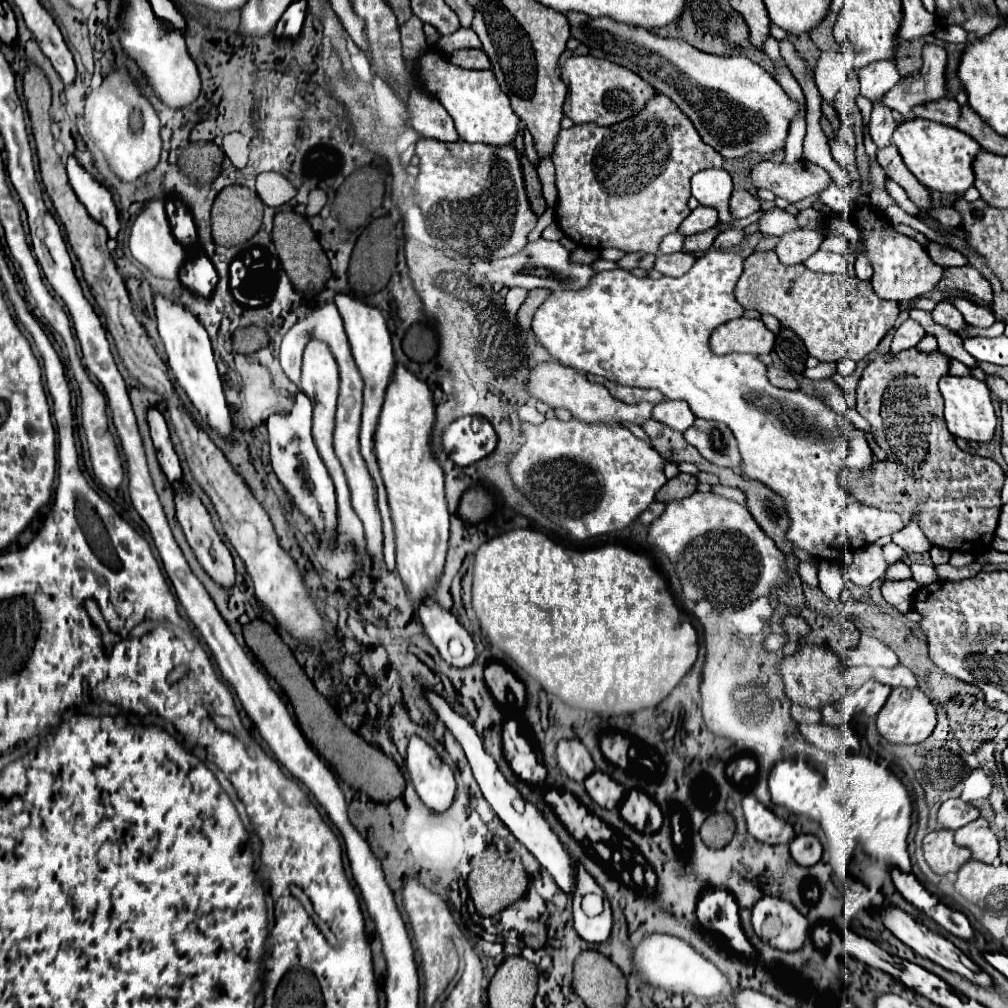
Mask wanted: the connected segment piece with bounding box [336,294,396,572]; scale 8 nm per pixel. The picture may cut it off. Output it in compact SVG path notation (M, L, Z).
M338 294L336 296L336 306L338 312L344 320L344 330L352 348L352 356L354 362L364 378L364 408L362 408L362 426L360 426L360 452L362 458L368 466L368 472L376 484L376 494L378 494L378 508L380 508L380 516L384 522L384 556L386 556L386 568L392 572L394 570L394 532L392 532L392 520L390 520L390 508L386 502L386 490L380 478L380 468L378 468L378 460L376 460L376 452L374 452L374 432L376 432L376 424L378 424L378 416L382 410L382 402L388 390L388 384L392 382L394 376L394 354L392 354L392 342L390 342L390 332L386 328L386 322L380 314L378 308L368 306L364 302L360 302L358 298L346 296L346 294Z

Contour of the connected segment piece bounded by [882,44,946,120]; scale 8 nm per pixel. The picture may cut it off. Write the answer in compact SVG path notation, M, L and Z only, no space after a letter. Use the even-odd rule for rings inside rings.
M924 44L922 46L922 68L908 82L896 84L888 94L884 94L882 102L894 110L900 110L904 120L914 118L914 106L922 102L932 102L946 96L944 88L944 68L946 68L946 52L942 46Z

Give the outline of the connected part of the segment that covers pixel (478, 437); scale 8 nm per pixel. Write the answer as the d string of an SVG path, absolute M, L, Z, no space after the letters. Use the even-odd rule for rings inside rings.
M458 418L446 426L442 434L442 448L456 466L468 466L488 456L496 446L496 432L488 420L480 430L472 430L472 418Z

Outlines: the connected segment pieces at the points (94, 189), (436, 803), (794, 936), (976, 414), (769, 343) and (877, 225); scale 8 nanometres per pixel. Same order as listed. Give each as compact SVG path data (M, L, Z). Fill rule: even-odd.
M72 156L68 158L66 168L68 168L70 186L76 192L78 200L88 210L88 214L108 230L110 238L116 238L120 230L120 222L112 194L100 182L96 182Z
M412 736L406 766L420 800L434 812L446 812L454 802L456 780L436 750L422 738Z
M764 896L752 910L752 926L762 942L794 952L810 936L810 922L792 904Z
M946 374L944 378L940 378L938 386L944 396L944 406L946 406L944 418L946 418L948 430L958 438L966 438L966 440L974 440L974 442L988 442L994 436L998 420L996 420L996 414L992 408L990 390L988 390L986 382L982 382L974 376Z
M738 318L718 326L710 336L710 350L712 354L732 354L732 352L746 352L746 354L770 354L774 346L774 334L764 326L762 320Z
M864 204L864 206L856 206L850 218L860 232L860 248L856 248L854 244L850 244L848 248L854 254L854 258L858 258L860 252L860 256L866 256L868 262L872 264L874 280L870 282L880 298L902 302L928 294L936 288L938 280L942 278L942 266L934 264L928 252L924 250L924 246L920 246L914 238L896 232L882 210L878 210L872 204Z

